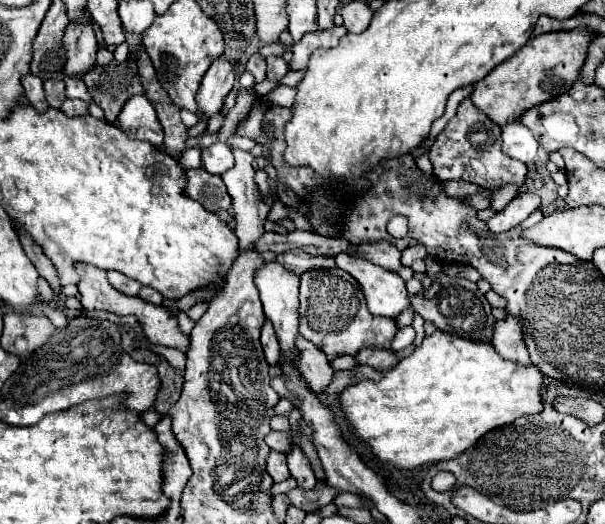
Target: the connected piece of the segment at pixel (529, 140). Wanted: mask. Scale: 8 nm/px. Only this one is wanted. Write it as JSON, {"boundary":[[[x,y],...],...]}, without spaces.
{"boundary":[[[513,121],[501,127],[501,151],[505,155],[523,163],[533,163],[537,159],[537,149],[537,139],[527,131],[527,127],[523,127],[523,123]]]}

